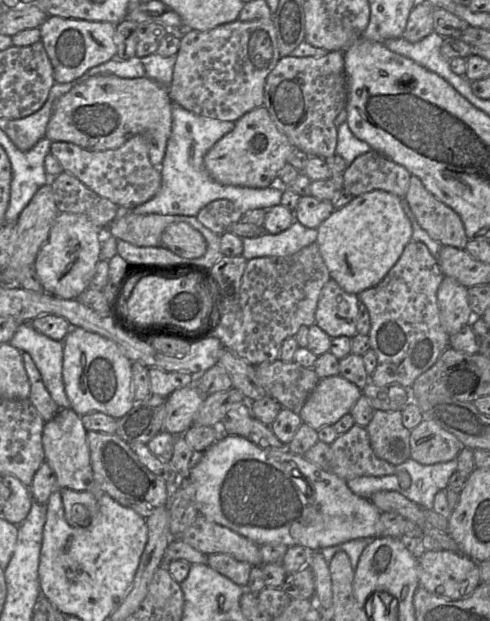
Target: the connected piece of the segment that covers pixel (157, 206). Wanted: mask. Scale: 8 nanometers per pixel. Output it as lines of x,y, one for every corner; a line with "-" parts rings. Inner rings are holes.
173,102
172,130
167,142
165,156
160,167
162,183
158,193
147,202
133,208
136,214
162,214
197,216
207,204
218,200
231,201
241,213
254,209
270,209
281,204
283,187
250,188
222,185
214,181
206,171
204,156
223,136
234,129
235,122
207,118
187,111

